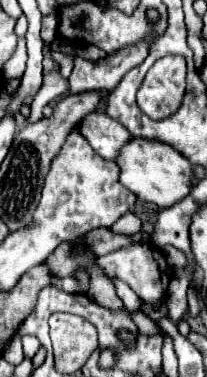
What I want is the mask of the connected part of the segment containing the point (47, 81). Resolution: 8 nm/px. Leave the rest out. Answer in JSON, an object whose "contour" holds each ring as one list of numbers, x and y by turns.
{"contour":[[46,47,44,49,44,85,42,89,38,91,38,95,34,97,34,103,32,103,32,113,30,117,26,119,26,125,32,125,36,123,40,117,42,117,42,109,46,103,62,97,66,93,66,81,64,77,58,73,58,63,52,61,50,57,50,49]]}

